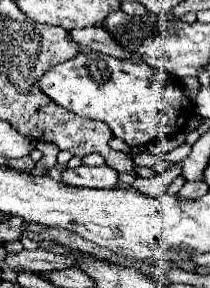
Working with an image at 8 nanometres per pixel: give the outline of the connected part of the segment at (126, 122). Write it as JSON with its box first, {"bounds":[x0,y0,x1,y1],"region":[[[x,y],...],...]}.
{"bounds":[39,51,191,147],"region":[[[83,51],[75,59],[49,69],[39,85],[57,105],[107,123],[113,135],[123,139],[129,147],[147,145],[153,139],[177,133],[191,117],[191,99],[187,99],[185,91],[167,79],[163,71],[147,63],[115,59],[103,53]]]}

